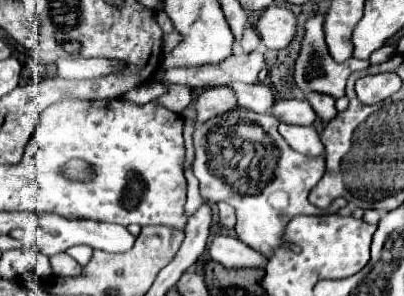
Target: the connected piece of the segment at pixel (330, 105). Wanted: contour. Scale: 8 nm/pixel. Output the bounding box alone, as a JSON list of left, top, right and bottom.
[307,93,337,125]

